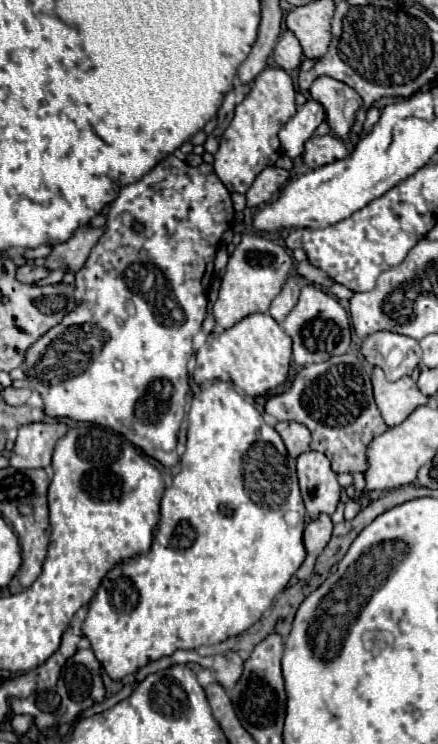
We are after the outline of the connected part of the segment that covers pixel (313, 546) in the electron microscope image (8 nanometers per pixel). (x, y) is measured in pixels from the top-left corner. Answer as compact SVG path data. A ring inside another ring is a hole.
M321 514L317 520L311 520L305 526L305 534L303 534L303 542L305 542L305 550L307 550L307 558L301 564L301 568L297 570L297 578L299 580L307 580L313 574L313 564L315 558L323 552L323 548L329 544L331 540L331 532L333 532L333 522L327 514Z

